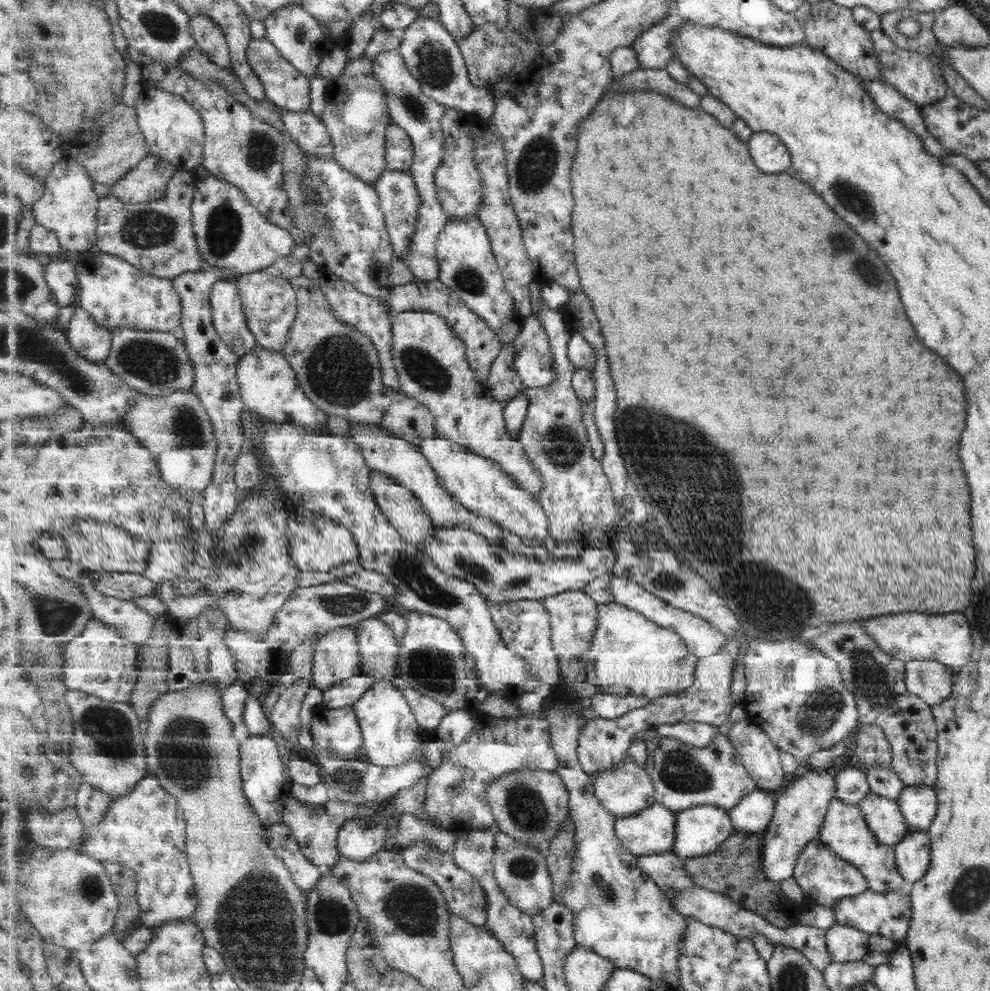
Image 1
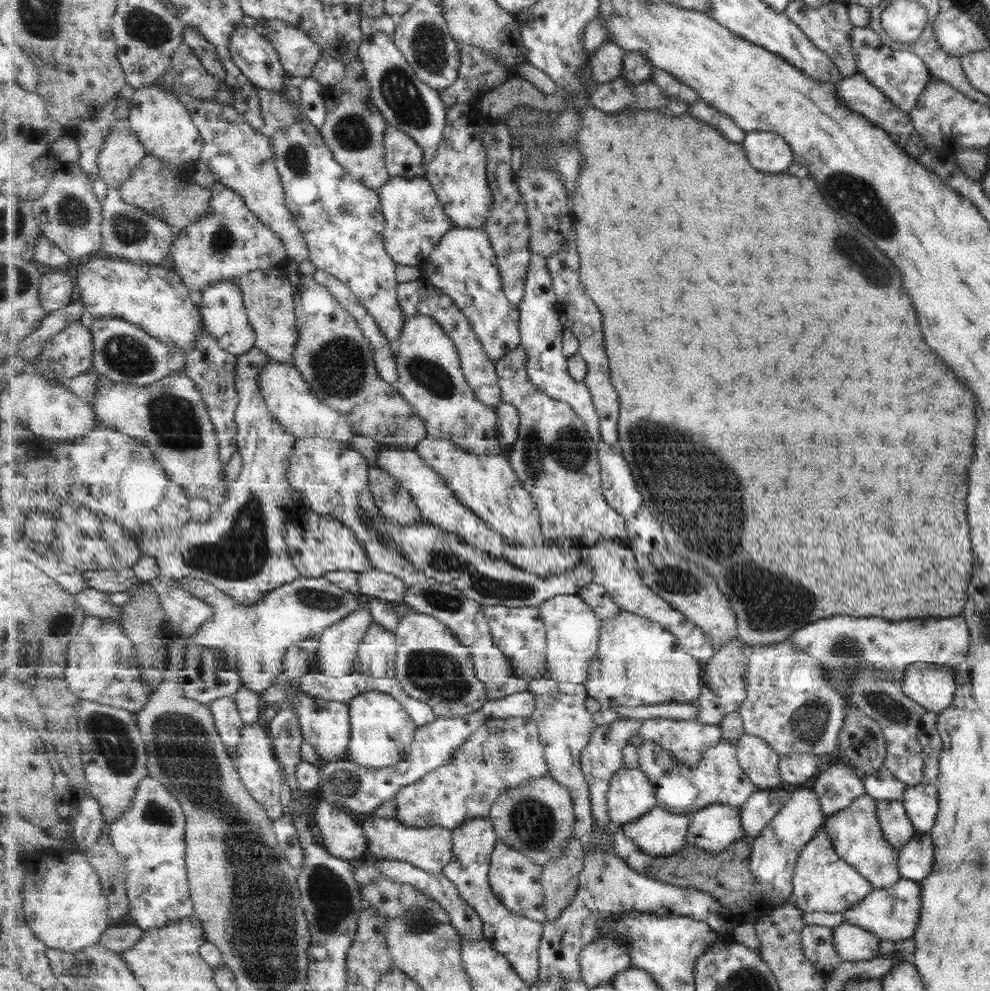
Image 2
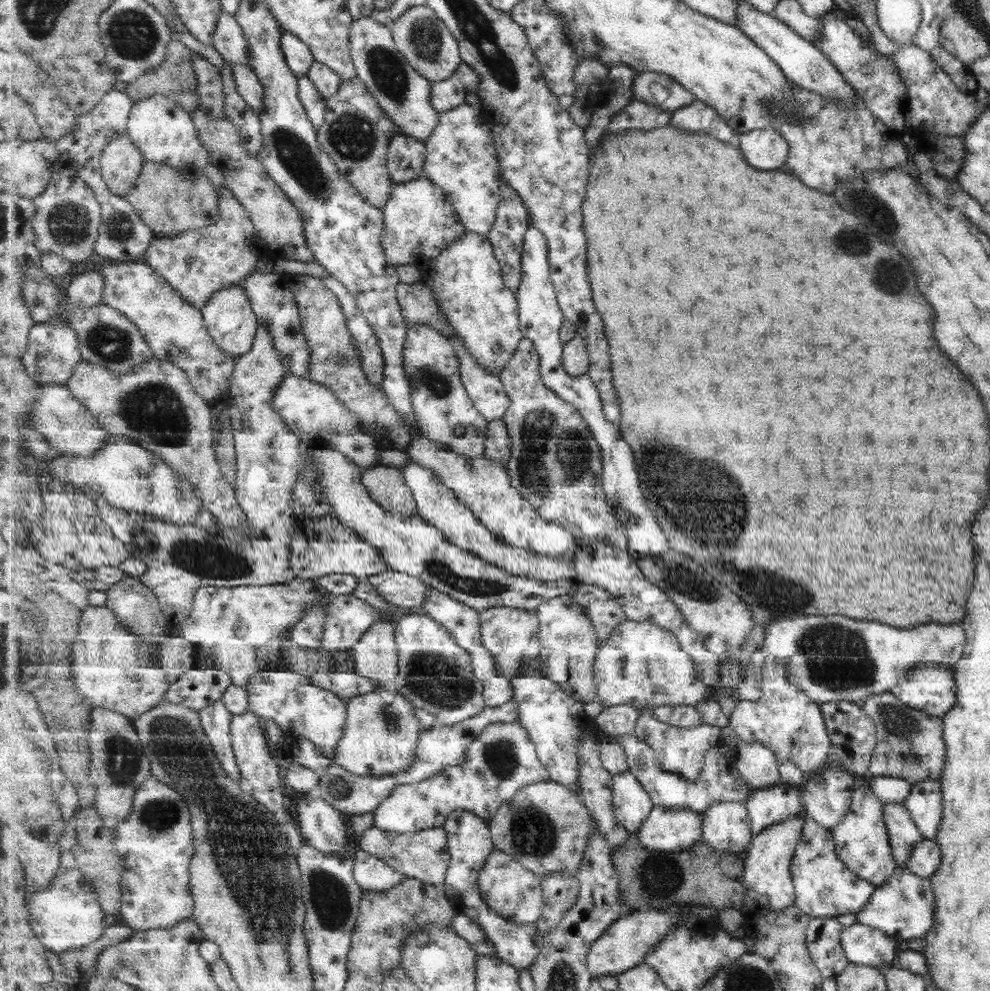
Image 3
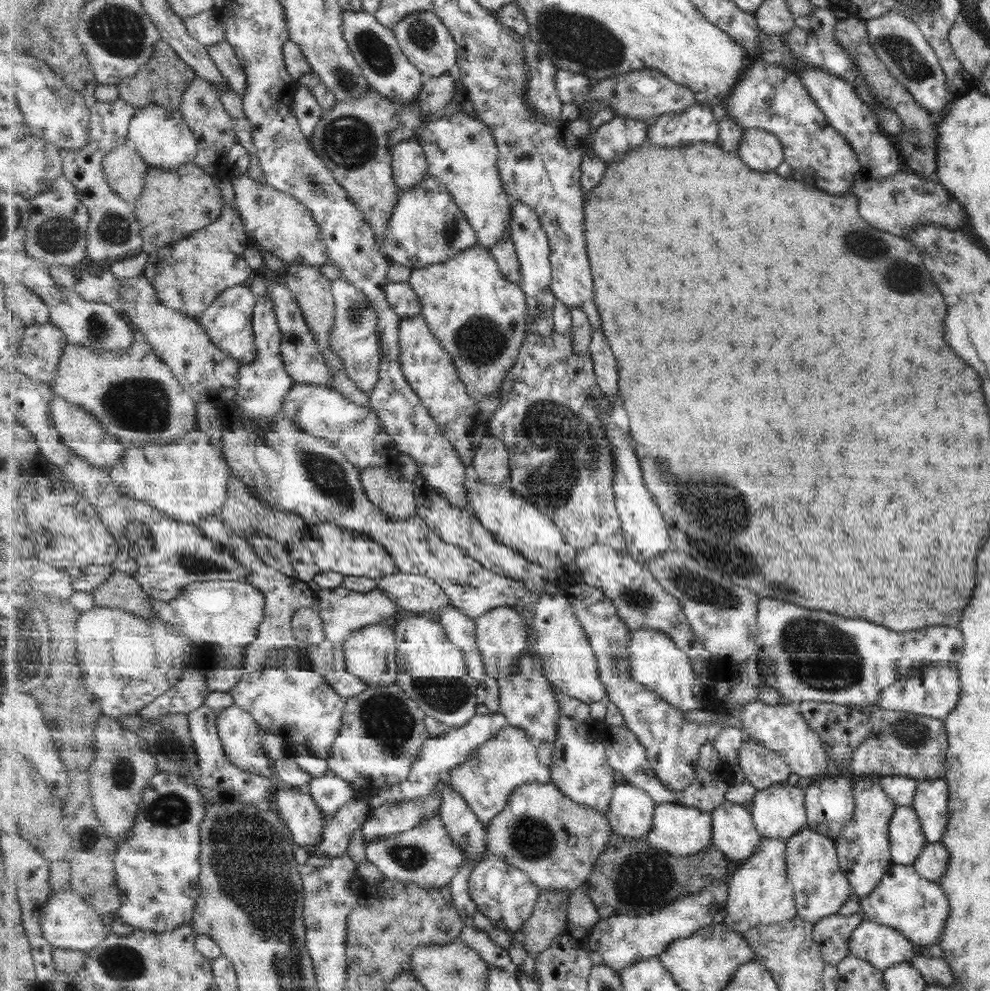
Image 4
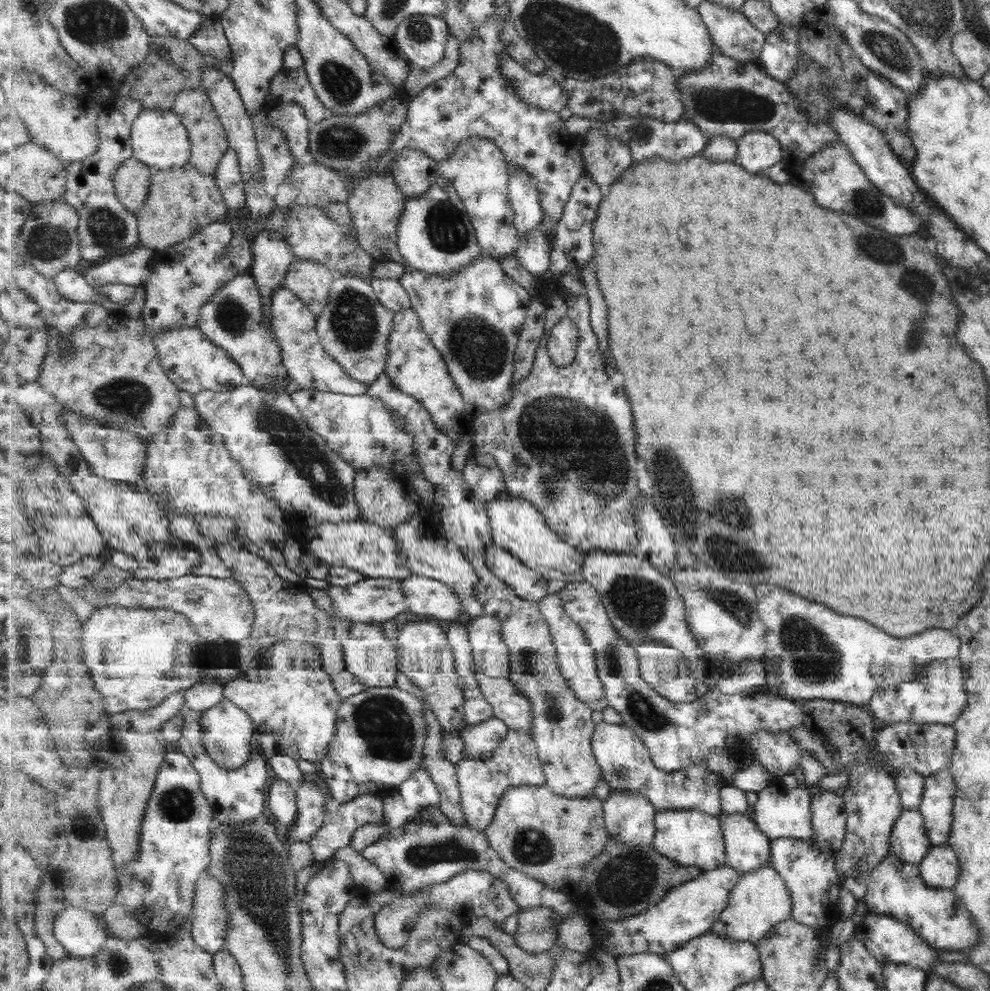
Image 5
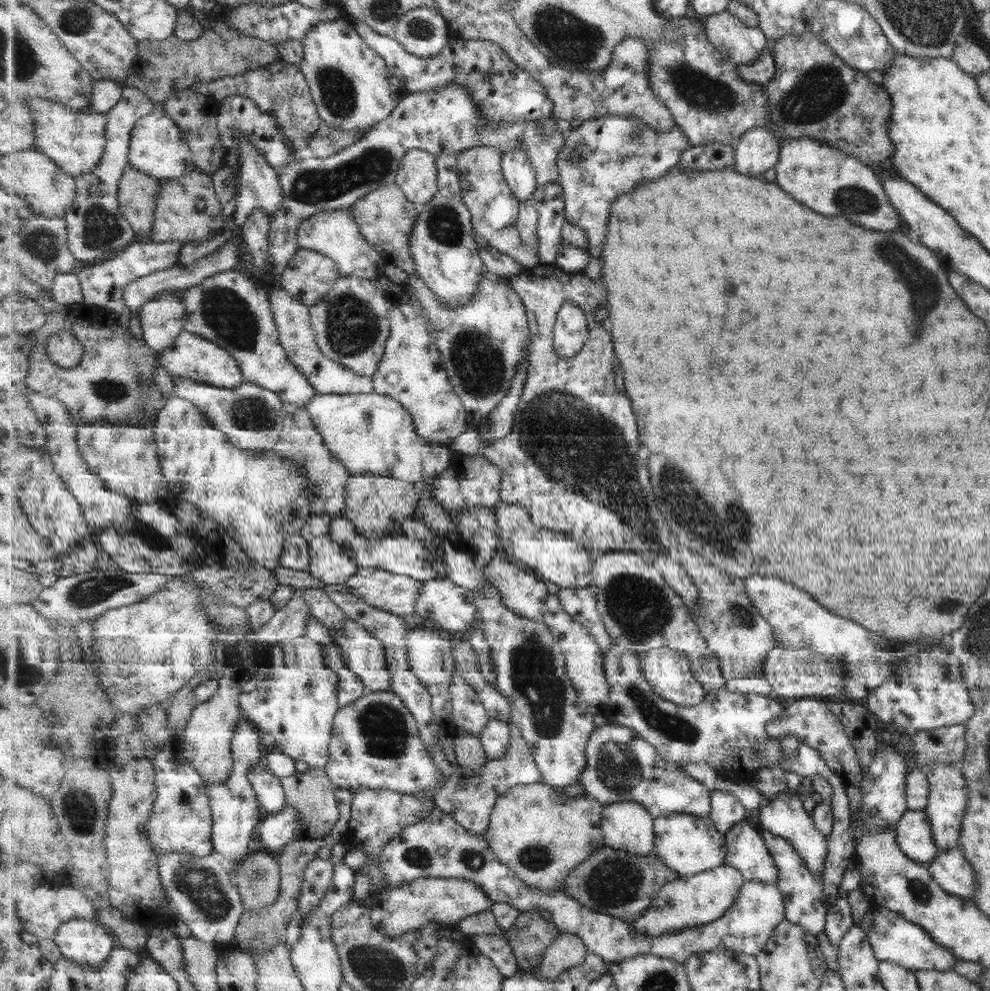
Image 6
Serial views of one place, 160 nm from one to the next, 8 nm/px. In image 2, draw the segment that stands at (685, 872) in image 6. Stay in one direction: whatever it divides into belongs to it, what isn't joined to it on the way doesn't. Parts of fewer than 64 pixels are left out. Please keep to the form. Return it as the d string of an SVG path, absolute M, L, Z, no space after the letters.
M657 806L621 827L645 854L666 857L678 853L688 844L691 824L691 816L673 814Z

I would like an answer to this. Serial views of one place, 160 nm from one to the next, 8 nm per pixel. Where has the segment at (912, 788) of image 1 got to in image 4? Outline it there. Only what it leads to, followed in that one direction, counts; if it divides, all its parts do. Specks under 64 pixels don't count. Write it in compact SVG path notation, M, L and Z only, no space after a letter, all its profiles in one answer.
M943 779L916 781L910 807L920 821L926 842L935 843L942 839L947 816L947 785Z

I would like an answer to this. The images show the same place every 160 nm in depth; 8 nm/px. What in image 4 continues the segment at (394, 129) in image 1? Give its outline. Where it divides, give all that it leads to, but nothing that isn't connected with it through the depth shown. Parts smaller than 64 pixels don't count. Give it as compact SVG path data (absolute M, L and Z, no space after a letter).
M418 139L401 142L392 151L393 176L402 191L411 190L429 176L429 164Z

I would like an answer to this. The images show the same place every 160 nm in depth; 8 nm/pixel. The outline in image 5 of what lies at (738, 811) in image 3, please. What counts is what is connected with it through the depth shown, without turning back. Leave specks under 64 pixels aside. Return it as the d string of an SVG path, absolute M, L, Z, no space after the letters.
M751 813L725 814L719 816L722 829L724 830L726 854L728 855L727 866L738 870L740 873L754 872L764 868L771 860L771 839L754 821Z

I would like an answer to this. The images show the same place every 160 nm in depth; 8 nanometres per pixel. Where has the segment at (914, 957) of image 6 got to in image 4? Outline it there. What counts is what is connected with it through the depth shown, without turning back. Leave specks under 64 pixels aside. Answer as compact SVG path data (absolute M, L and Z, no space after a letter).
M863 920L849 935L847 950L849 955L855 955L857 958L865 959L865 962L877 967L877 970L880 971L901 962L909 963L915 956L913 945L897 929Z

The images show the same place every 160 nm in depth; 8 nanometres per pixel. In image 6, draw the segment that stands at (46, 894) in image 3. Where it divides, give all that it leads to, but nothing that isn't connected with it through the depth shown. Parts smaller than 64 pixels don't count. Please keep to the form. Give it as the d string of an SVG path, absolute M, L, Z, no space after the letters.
M83 919L62 924L53 940L63 957L94 968L103 966L115 949L115 938L103 925Z

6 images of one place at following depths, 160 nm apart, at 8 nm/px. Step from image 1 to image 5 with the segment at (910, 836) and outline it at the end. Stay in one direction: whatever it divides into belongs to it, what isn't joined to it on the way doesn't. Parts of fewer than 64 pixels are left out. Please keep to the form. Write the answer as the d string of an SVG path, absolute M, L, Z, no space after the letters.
M947 844L930 845L920 860L918 871L928 887L952 890L958 875L959 863L953 849Z

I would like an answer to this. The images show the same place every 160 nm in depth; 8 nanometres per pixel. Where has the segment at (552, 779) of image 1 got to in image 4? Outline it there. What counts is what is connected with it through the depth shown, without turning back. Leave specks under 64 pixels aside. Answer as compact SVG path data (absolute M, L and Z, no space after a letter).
M526 784L513 791L508 805L486 827L487 848L505 862L524 870L542 889L568 889L570 892L584 886L593 872L597 859L610 843L612 834L608 818L596 808L575 802L563 794L555 784Z

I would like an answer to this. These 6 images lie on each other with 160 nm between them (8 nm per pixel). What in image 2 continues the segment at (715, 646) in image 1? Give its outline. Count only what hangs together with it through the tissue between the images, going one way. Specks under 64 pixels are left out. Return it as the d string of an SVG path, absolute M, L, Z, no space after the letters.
M607 539L598 542L592 547L579 548L582 563L592 566L595 573L594 581L602 584L611 595L611 598L627 612L649 618L653 622L661 623L662 626L677 636L685 651L691 654L701 664L709 663L715 656L713 640L693 620L677 610L667 599L649 588L640 575L636 556L622 539Z

